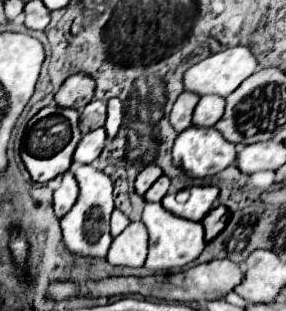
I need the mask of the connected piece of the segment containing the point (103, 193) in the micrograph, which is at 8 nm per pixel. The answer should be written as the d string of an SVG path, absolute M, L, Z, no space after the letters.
M78 165L74 171L74 177L80 185L80 195L74 209L70 209L70 213L60 221L64 245L72 255L104 259L112 243L112 237L110 237L110 213L114 211L112 181L94 165Z

